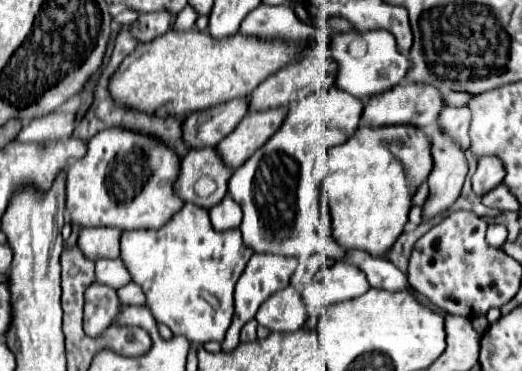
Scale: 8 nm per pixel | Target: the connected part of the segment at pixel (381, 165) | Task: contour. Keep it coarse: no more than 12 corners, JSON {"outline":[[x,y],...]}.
{"outline":[[381,129],[329,149],[333,239],[381,257],[433,169],[409,135],[413,169]]}

